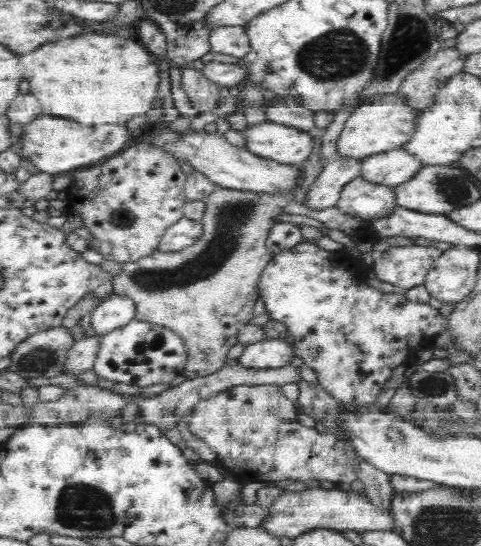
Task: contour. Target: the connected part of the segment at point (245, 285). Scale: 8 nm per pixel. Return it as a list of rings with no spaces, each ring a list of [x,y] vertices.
[[[220,188],[212,193],[206,195],[206,207],[203,213],[202,223],[204,223],[204,235],[187,248],[176,251],[164,251],[158,248],[152,255],[138,259],[135,262],[125,263],[122,271],[112,279],[113,281],[113,293],[116,295],[126,295],[136,301],[138,307],[138,314],[135,319],[140,321],[150,321],[158,325],[164,325],[170,327],[173,331],[180,333],[186,340],[188,347],[188,362],[184,377],[195,378],[210,375],[214,371],[221,369],[226,361],[228,361],[228,353],[230,350],[239,343],[239,332],[243,331],[252,319],[254,318],[254,307],[256,307],[256,301],[260,298],[259,284],[261,283],[262,273],[264,268],[273,260],[273,255],[269,249],[265,246],[265,239],[268,235],[268,228],[272,222],[276,222],[274,215],[276,213],[282,213],[282,207],[292,201],[295,196],[295,190],[290,195],[260,195],[256,193],[248,193],[244,191],[230,190],[226,188]]]

